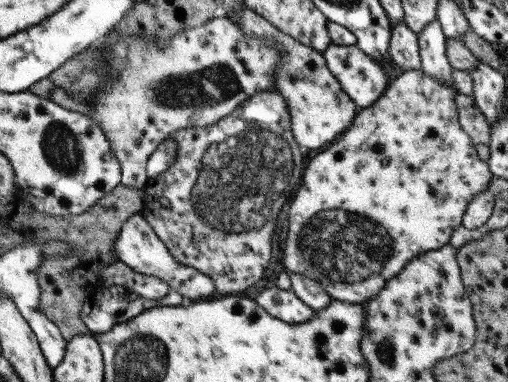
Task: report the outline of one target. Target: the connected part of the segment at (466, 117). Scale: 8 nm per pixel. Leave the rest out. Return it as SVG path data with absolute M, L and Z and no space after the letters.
M459 92L454 95L455 105L457 107L457 120L462 131L468 135L473 145L487 145L490 141L489 126L476 107L476 101L472 96L466 97Z

